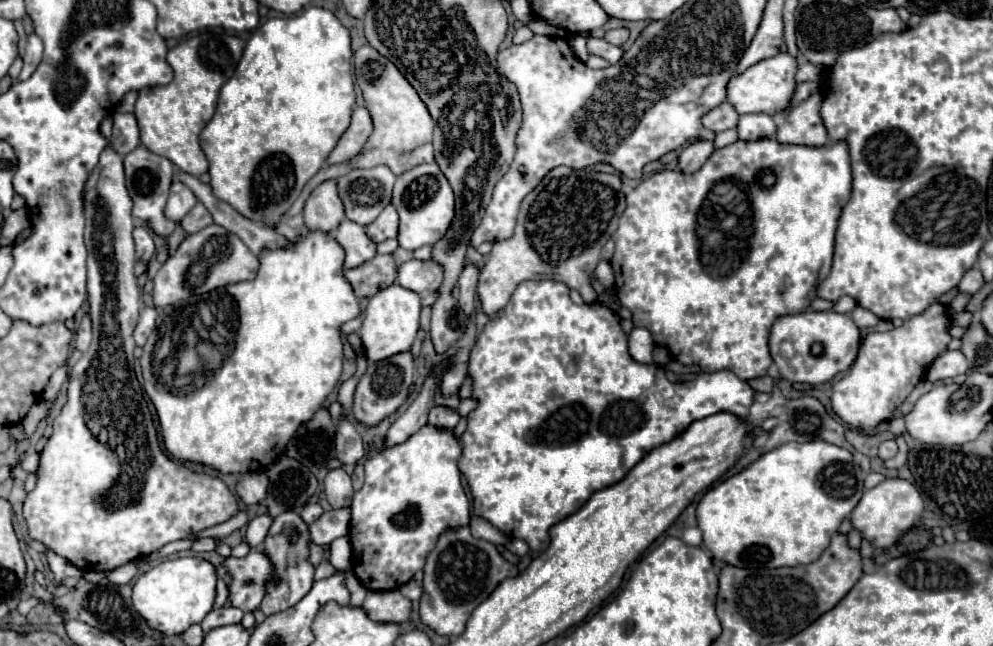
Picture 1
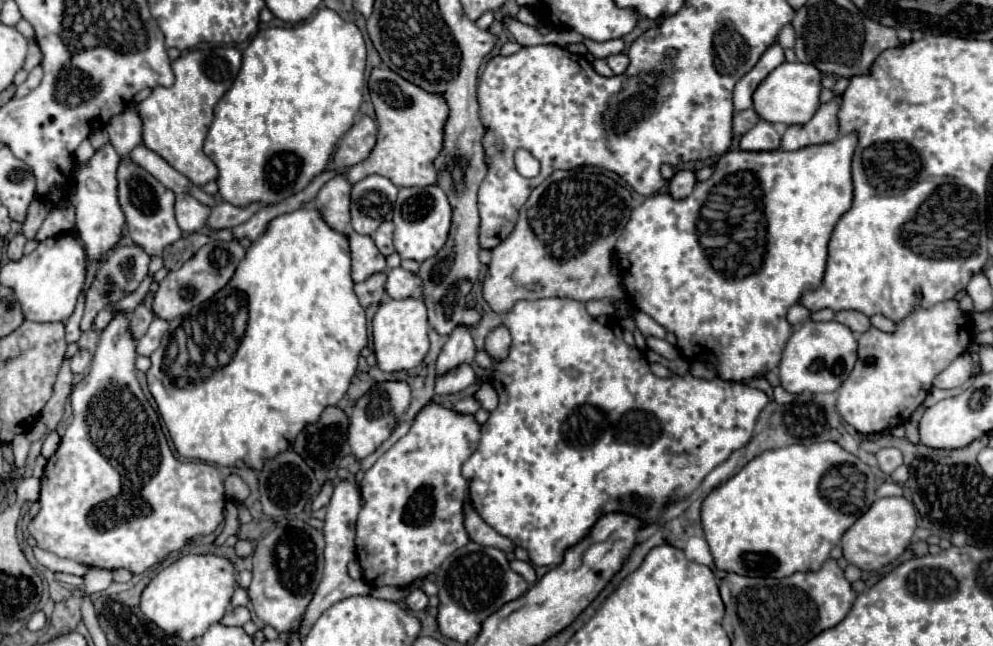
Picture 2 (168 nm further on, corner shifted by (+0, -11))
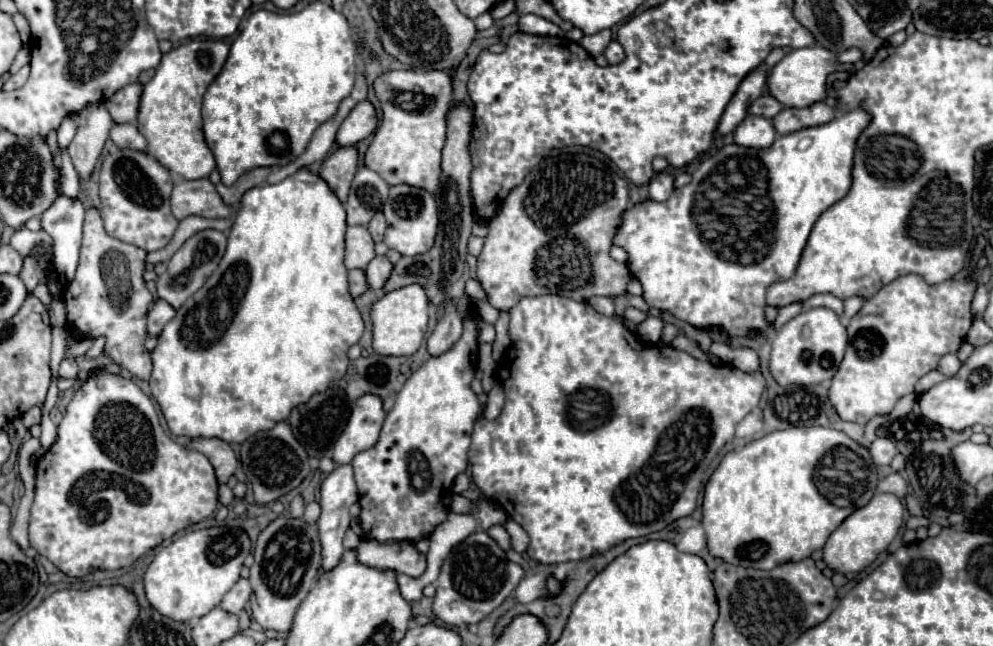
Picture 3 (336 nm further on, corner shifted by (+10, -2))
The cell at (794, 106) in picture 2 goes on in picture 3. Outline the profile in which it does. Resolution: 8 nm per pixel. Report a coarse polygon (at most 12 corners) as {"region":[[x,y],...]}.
{"region":[[794,49],[766,79],[770,97],[808,107],[826,97],[836,55]]}

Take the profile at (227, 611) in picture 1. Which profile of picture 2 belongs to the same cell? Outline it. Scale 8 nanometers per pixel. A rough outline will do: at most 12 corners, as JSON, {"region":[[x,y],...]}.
{"region":[[246,606],[226,612],[222,622],[226,626],[244,626],[250,620]]}

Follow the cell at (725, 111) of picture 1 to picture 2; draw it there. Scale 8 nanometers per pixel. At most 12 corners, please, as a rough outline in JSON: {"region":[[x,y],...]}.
{"region":[[756,110],[734,114],[734,132],[746,134],[760,122]]}

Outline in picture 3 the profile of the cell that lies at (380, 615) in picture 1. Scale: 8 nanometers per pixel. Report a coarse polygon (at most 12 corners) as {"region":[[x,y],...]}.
{"region":[[360,543],[358,563],[420,577],[426,559],[410,543]]}

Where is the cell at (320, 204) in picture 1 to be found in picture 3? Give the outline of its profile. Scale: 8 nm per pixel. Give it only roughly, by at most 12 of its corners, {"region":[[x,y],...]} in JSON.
{"region":[[354,147],[324,159],[318,175],[346,203],[358,155]]}

